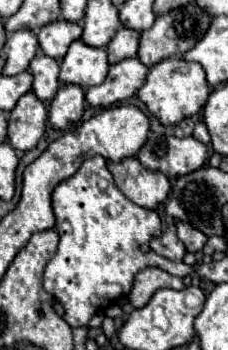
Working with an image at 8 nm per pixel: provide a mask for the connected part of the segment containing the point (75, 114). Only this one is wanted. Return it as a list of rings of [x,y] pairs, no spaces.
[[[61,85],[49,103],[49,123],[53,129],[69,129],[81,121],[85,91],[75,85]]]

